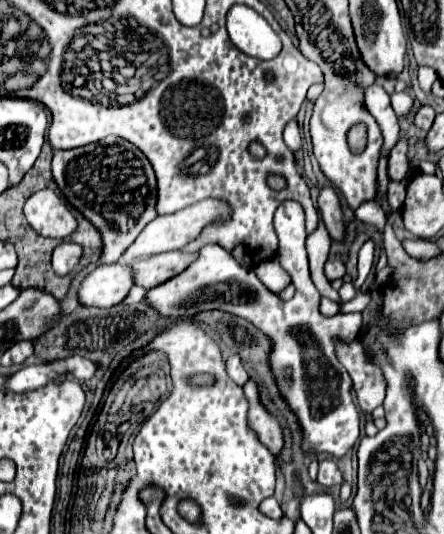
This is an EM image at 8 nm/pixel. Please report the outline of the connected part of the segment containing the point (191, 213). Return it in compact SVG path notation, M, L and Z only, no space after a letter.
M200 200L180 212L174 214L164 214L164 216L156 216L136 238L136 242L126 250L126 254L122 256L122 262L138 258L138 256L152 256L152 254L162 254L162 252L172 252L172 250L182 250L184 244L196 240L196 236L200 236L200 232L208 226L208 224L216 224L216 220L220 220L220 216L224 216L224 212L228 212L228 208L224 208L224 204L220 204L220 200Z

